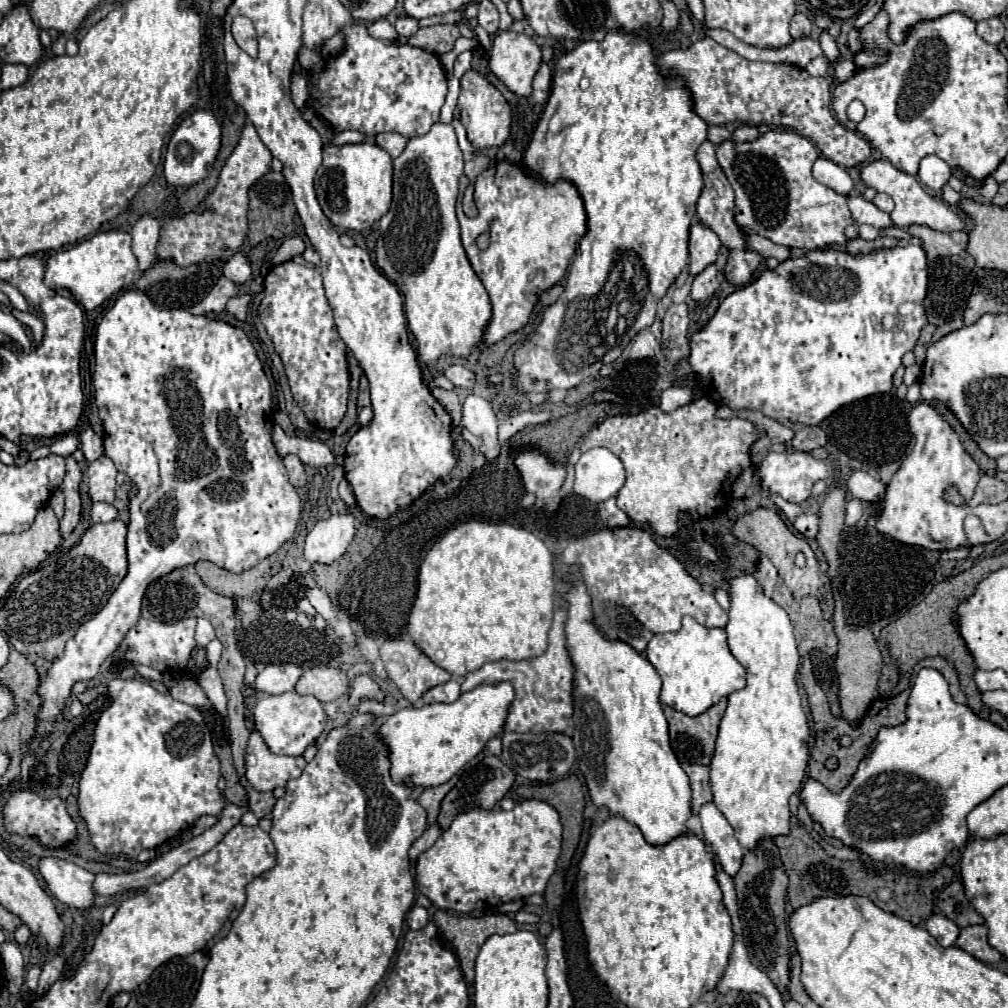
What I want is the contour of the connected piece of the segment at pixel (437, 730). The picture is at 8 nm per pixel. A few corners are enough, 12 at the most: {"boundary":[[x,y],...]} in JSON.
{"boundary":[[514,689],[388,715],[392,781],[446,783],[504,731]]}

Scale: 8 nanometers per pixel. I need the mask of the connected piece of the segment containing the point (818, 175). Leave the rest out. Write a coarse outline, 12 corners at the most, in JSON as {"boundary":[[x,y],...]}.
{"boundary":[[826,157],[816,159],[816,181],[844,197],[852,191],[848,171]]}

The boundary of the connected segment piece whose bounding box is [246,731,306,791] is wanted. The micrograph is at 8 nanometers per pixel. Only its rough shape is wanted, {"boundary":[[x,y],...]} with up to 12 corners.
{"boundary":[[258,731],[246,749],[246,779],[274,791],[300,777],[304,757],[268,751]]}

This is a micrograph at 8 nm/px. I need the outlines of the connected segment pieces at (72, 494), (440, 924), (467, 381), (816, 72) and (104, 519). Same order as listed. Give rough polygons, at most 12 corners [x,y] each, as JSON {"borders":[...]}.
{"borders":[[[74,457],[66,461],[64,483],[66,515],[60,521],[68,537],[80,521],[82,471]],[[438,909],[434,925],[454,945],[460,969],[474,981],[474,961],[494,933],[516,931],[504,913],[458,917]],[[450,365],[448,377],[456,387],[472,389],[474,371],[464,365]],[[816,57],[806,65],[814,77],[828,73],[828,59]],[[94,503],[94,523],[110,523],[118,511],[110,503]]]}

